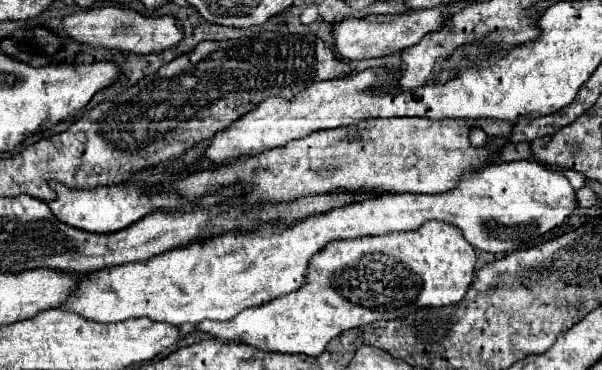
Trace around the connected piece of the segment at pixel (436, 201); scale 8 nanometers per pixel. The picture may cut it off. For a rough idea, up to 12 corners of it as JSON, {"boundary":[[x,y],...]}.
{"boundary":[[538,161],[378,195],[78,281],[98,323],[230,321],[306,285],[330,241],[456,225],[510,253],[576,191]]}

